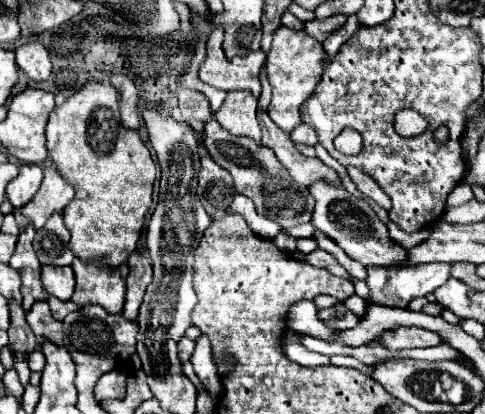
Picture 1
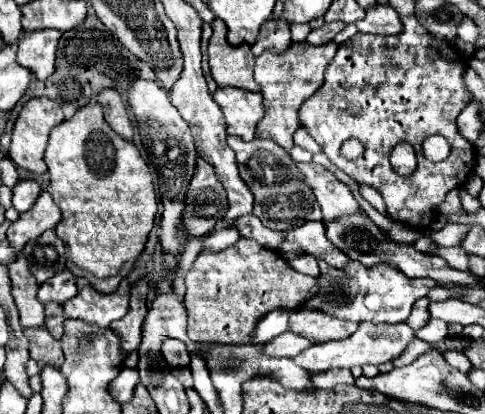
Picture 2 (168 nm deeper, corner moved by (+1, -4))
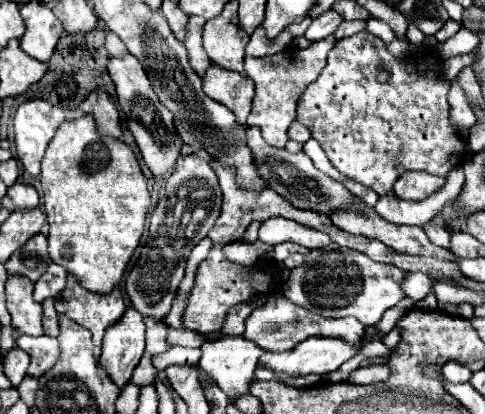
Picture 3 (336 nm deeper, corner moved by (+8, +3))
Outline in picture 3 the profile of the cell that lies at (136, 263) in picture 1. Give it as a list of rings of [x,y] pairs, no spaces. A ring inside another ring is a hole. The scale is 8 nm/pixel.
[[[130,305],[120,321],[110,325],[102,339],[100,363],[108,371],[110,379],[124,387],[132,375],[132,369],[144,353],[144,319]]]

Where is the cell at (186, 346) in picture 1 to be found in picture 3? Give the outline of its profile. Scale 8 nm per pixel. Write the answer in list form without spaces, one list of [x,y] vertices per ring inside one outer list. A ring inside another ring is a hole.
[[[144,317],[146,321],[146,351],[148,353],[164,353],[170,349],[168,343],[168,327],[162,321],[152,317]]]

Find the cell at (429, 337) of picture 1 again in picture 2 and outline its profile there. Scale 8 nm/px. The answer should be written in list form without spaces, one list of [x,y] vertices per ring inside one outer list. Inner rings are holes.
[[[363,322],[359,324],[359,330],[341,340],[341,342],[323,342],[309,346],[305,352],[301,352],[297,358],[293,358],[301,368],[313,374],[327,372],[331,368],[353,368],[353,366],[365,366],[365,364],[383,364],[397,358],[407,344],[415,338],[415,332],[407,324],[371,324]]]

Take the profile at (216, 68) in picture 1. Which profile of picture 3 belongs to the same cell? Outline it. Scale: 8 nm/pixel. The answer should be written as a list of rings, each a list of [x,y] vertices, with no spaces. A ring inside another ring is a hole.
[[[228,1],[218,17],[208,19],[204,25],[202,41],[204,51],[214,65],[244,75],[244,47],[248,43],[248,33],[234,25],[236,9],[238,3]]]

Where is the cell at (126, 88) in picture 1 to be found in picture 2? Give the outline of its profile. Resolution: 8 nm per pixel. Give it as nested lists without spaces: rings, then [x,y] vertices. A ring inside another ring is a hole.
[[[103,90],[97,96],[97,102],[103,106],[103,114],[107,124],[115,130],[115,134],[119,134],[125,140],[131,140],[133,136],[133,126],[129,122],[125,104],[121,102],[121,96],[117,90]]]

